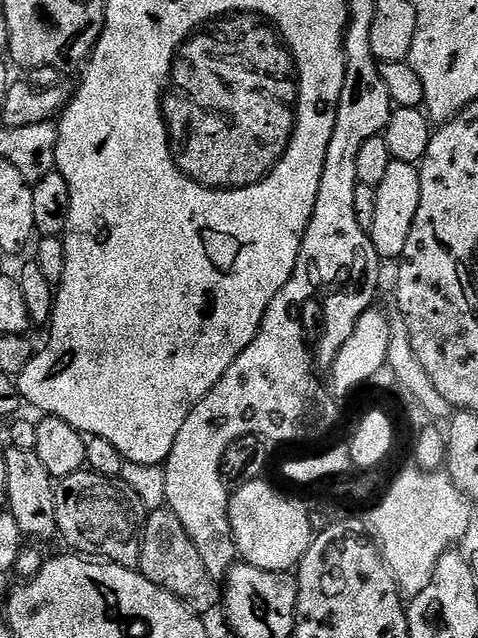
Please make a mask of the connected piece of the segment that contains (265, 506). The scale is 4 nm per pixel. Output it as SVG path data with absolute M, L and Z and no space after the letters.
M268 480L235 487L228 503L228 515L236 541L236 553L254 568L270 572L292 572L310 548L314 533L309 507L279 494Z

